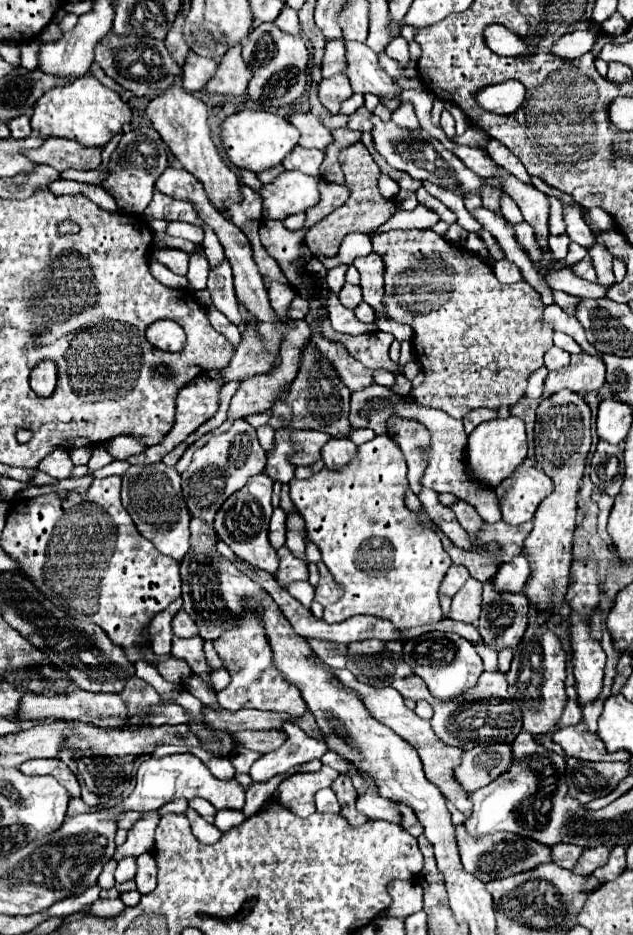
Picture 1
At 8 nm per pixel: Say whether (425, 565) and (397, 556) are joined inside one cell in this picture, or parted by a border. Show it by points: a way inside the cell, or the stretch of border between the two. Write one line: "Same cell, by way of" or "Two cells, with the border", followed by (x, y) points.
Same cell, by way of (413, 557)

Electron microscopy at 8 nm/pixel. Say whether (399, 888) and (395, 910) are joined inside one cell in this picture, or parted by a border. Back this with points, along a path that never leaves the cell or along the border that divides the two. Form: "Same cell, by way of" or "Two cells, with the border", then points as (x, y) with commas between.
Same cell, by way of (398, 899)

